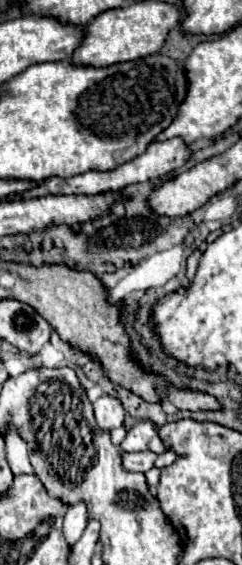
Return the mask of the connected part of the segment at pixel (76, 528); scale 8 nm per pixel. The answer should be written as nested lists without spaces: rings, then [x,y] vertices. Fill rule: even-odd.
[[[80,501],[80,503],[68,505],[68,511],[64,515],[64,527],[62,527],[62,531],[64,531],[64,537],[66,537],[66,541],[70,545],[74,545],[80,539],[86,523],[88,523],[86,503]]]

